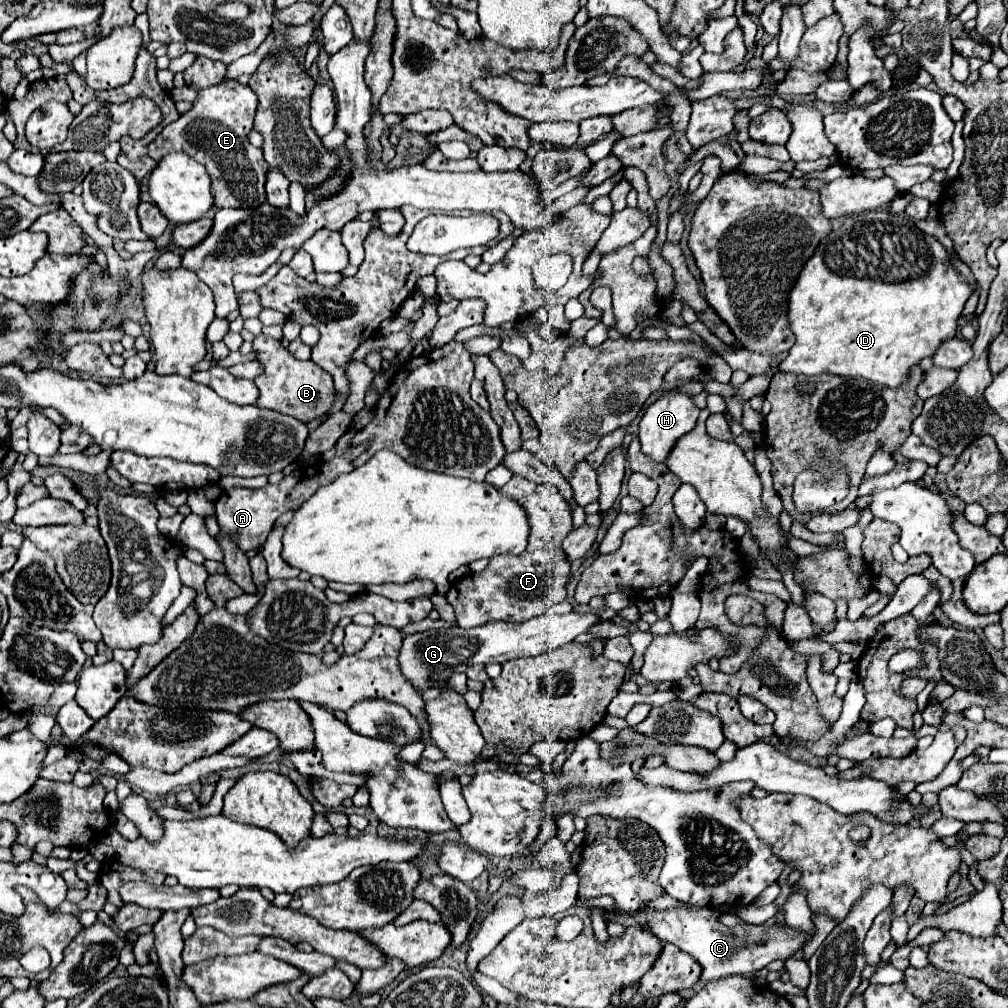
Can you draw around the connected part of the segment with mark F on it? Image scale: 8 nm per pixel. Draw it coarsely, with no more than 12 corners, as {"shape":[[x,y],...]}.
{"shape":[[513,476],[499,492],[529,518],[523,554],[459,584],[465,628],[525,622],[565,600],[571,504]]}

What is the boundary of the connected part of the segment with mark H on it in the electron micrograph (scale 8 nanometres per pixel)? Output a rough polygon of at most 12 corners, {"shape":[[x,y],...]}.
{"shape":[[685,394],[655,400],[639,422],[641,452],[665,464],[699,408]]}

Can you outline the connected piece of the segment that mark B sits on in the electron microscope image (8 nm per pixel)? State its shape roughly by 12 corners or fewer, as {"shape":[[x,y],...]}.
{"shape":[[259,334],[255,406],[305,424],[337,400],[331,374]]}

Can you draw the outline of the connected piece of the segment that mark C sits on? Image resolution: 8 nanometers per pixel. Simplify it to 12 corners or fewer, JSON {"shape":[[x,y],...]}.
{"shape":[[715,908],[653,910],[701,980],[751,976],[803,950],[787,924],[723,926]]}

